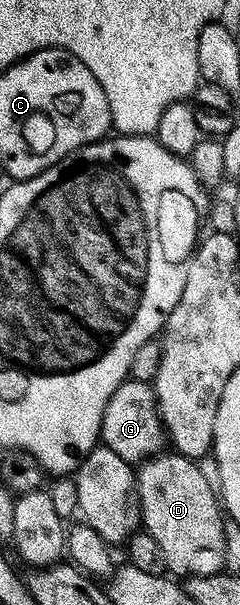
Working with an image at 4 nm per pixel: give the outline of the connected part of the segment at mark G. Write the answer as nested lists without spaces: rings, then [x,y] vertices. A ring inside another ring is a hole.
[[[130,377],[113,392],[112,398],[104,409],[100,439],[103,446],[108,447],[129,463],[143,462],[165,448],[165,429],[158,413],[157,397],[149,382]]]

